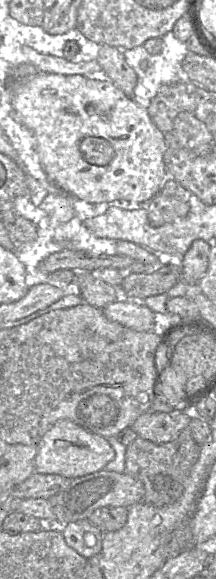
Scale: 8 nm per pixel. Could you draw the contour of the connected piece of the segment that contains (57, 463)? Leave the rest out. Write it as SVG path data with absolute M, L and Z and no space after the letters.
M68 419L54 423L41 438L37 448L34 461L35 472L58 474L66 478L82 477L104 470L115 456L112 446L105 437L92 433Z

